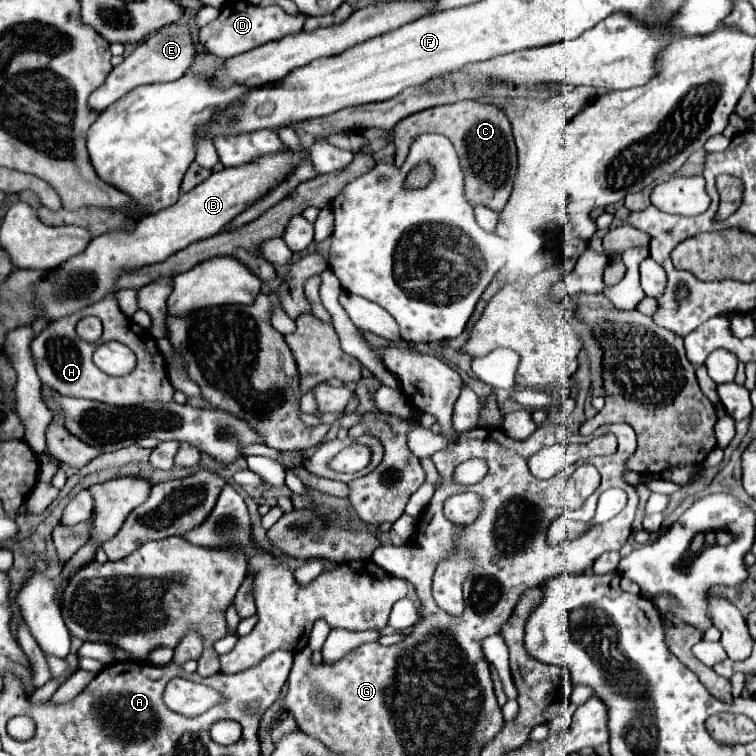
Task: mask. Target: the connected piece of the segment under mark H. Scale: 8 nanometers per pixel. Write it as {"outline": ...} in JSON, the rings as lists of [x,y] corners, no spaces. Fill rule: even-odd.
{"outline":[[[107,294],[101,302],[95,302],[75,314],[69,314],[65,318],[59,318],[47,324],[41,330],[41,334],[33,340],[31,350],[33,350],[33,360],[35,360],[35,368],[37,368],[41,382],[55,388],[63,396],[89,398],[89,400],[97,400],[109,406],[137,406],[141,402],[171,402],[175,394],[175,388],[165,370],[165,358],[161,356],[157,348],[157,340],[149,334],[149,330],[143,330],[133,320],[121,314],[113,294]],[[89,314],[101,318],[103,322],[103,336],[97,342],[85,342],[77,338],[77,332],[75,332],[75,324]],[[109,340],[117,340],[135,352],[137,368],[135,372],[131,372],[131,376],[111,378],[93,364],[91,356],[95,348]]]}

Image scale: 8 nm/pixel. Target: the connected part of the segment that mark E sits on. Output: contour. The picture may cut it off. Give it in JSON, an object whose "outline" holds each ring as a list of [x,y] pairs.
{"outline":[[[187,24],[163,26],[157,34],[151,34],[147,40],[143,40],[131,56],[127,56],[119,66],[113,68],[113,72],[109,74],[105,84],[99,90],[95,90],[95,94],[91,94],[91,98],[89,98],[91,108],[105,110],[107,106],[111,106],[113,102],[117,102],[121,96],[125,96],[127,92],[131,92],[137,86],[171,82],[171,80],[181,78],[193,64],[195,54],[197,54],[195,44],[193,44]]]}

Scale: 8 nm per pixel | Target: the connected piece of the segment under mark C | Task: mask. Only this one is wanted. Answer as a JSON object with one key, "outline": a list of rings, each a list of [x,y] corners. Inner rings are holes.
{"outline":[[[461,100],[447,106],[437,106],[431,110],[423,110],[419,114],[411,114],[411,118],[405,118],[395,126],[395,166],[401,166],[409,154],[409,148],[413,140],[421,134],[437,132],[447,136],[459,154],[463,176],[465,176],[465,198],[471,206],[487,206],[495,212],[501,212],[507,204],[507,198],[511,194],[515,170],[517,170],[517,148],[511,134],[511,124],[503,110],[499,110],[493,104],[481,104],[477,100]],[[509,162],[509,170],[505,168]]]}

